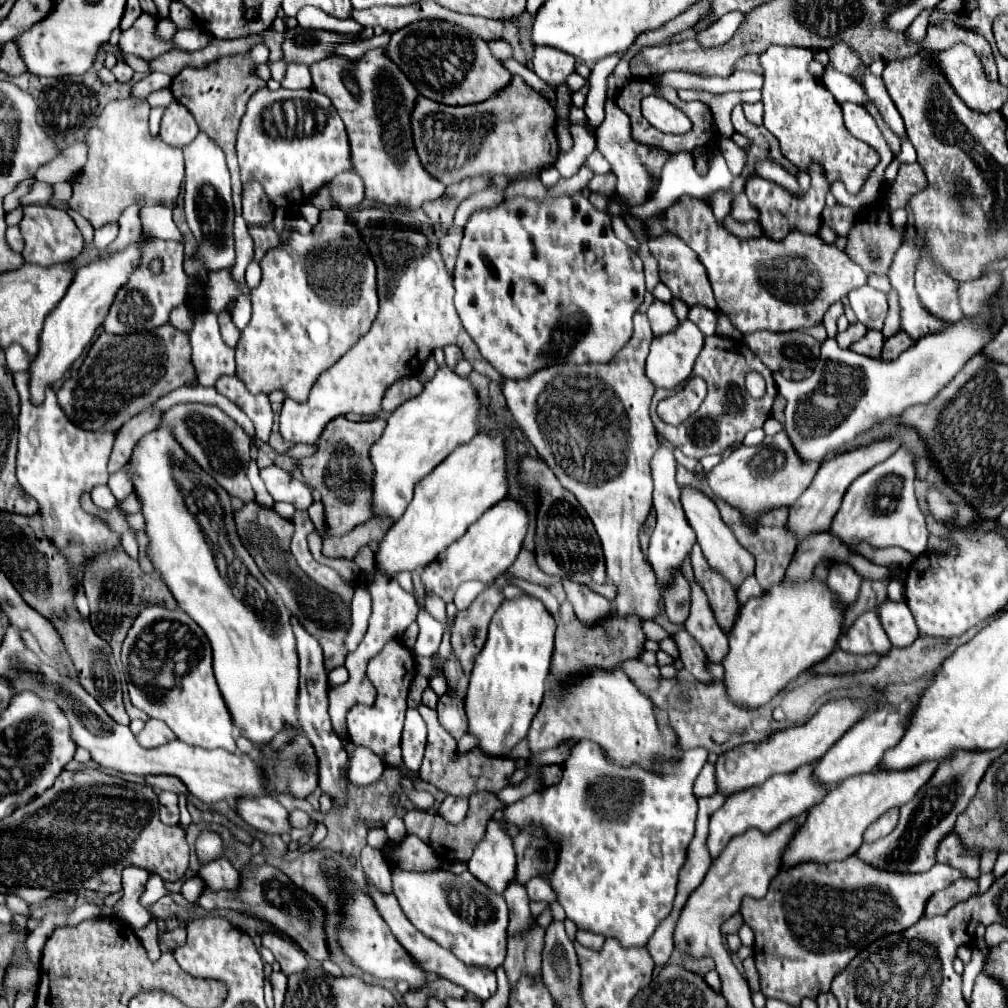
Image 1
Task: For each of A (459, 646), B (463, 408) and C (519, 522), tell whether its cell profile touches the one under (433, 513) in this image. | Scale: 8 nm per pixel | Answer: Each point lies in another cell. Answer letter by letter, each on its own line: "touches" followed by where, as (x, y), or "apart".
A: apart
B: touches (428, 474)
C: touches (464, 533)

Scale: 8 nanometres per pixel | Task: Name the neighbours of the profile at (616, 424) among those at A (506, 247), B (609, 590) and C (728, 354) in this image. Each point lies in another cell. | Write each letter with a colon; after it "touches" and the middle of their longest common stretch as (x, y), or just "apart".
A: touches (581, 363)
B: touches (616, 588)
C: touches (656, 432)

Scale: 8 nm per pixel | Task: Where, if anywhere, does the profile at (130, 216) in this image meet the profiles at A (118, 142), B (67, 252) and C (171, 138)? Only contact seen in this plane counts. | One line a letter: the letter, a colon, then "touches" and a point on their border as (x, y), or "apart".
A: touches (126, 208)
B: apart
C: apart

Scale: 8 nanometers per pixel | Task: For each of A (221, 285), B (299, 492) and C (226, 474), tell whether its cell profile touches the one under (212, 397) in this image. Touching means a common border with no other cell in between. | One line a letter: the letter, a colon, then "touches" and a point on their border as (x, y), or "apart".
A: apart
B: apart
C: touches (220, 409)

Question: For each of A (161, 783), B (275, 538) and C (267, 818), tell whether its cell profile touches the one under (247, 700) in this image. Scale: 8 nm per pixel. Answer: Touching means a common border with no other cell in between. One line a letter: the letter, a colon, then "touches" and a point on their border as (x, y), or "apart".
A: apart
B: touches (254, 560)
C: apart

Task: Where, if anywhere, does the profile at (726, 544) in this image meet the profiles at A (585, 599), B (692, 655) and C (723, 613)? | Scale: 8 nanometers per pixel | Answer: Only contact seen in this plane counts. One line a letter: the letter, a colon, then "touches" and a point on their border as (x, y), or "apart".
A: apart
B: apart
C: touches (713, 569)

